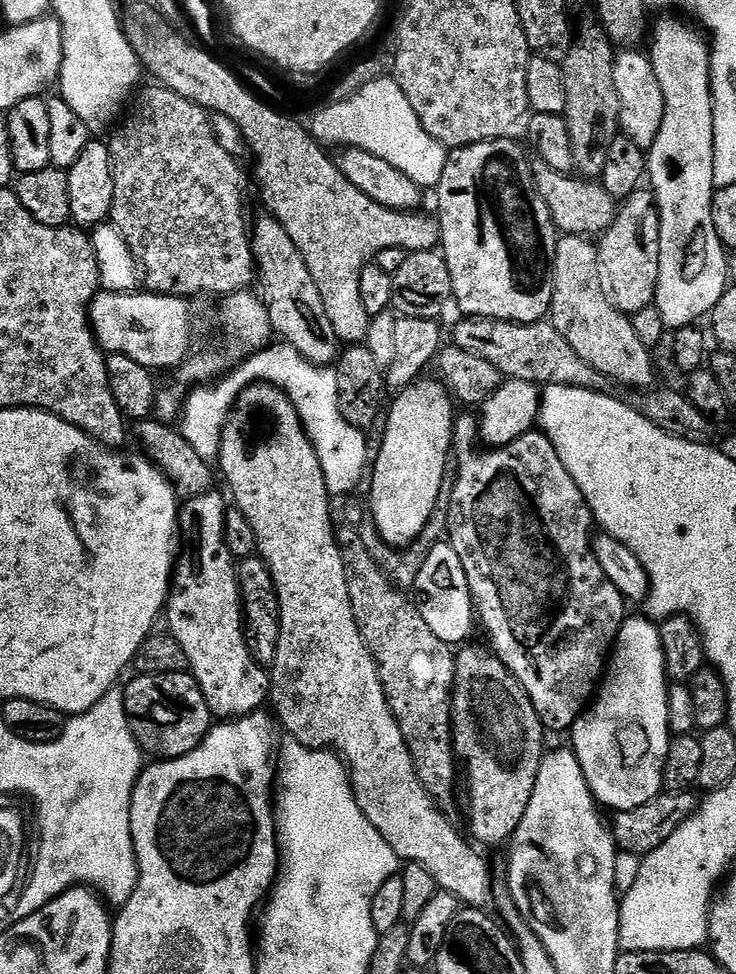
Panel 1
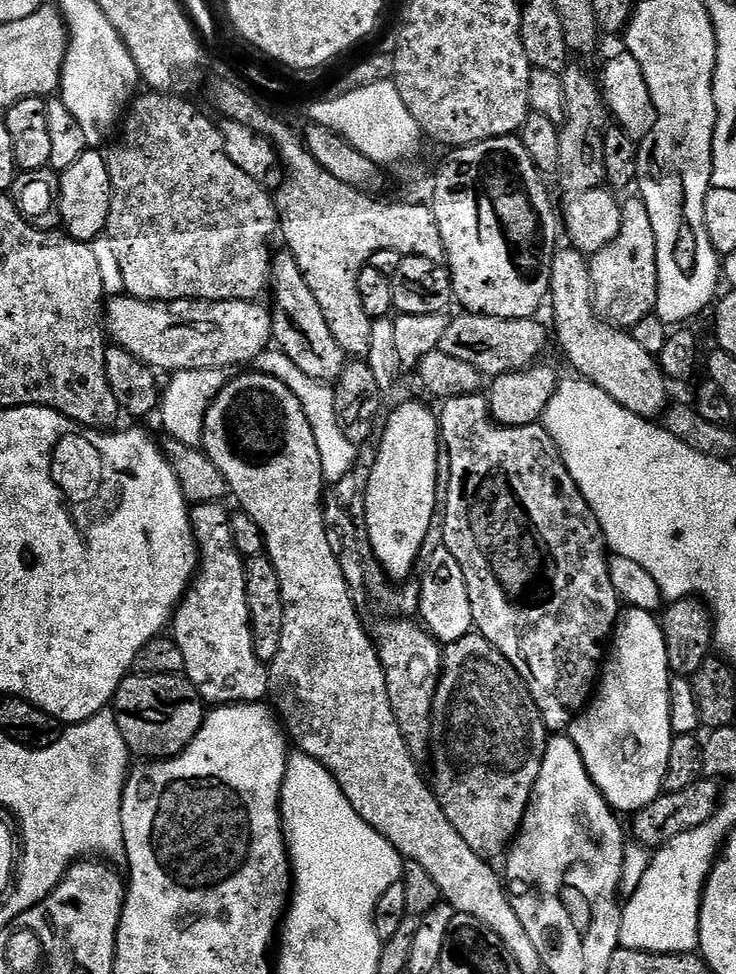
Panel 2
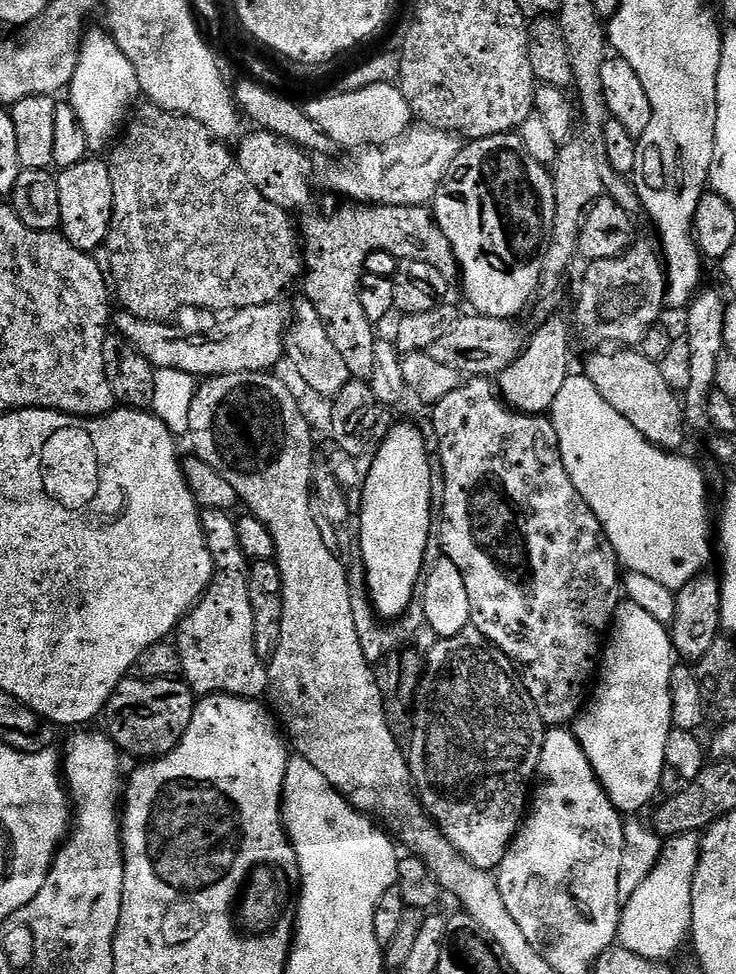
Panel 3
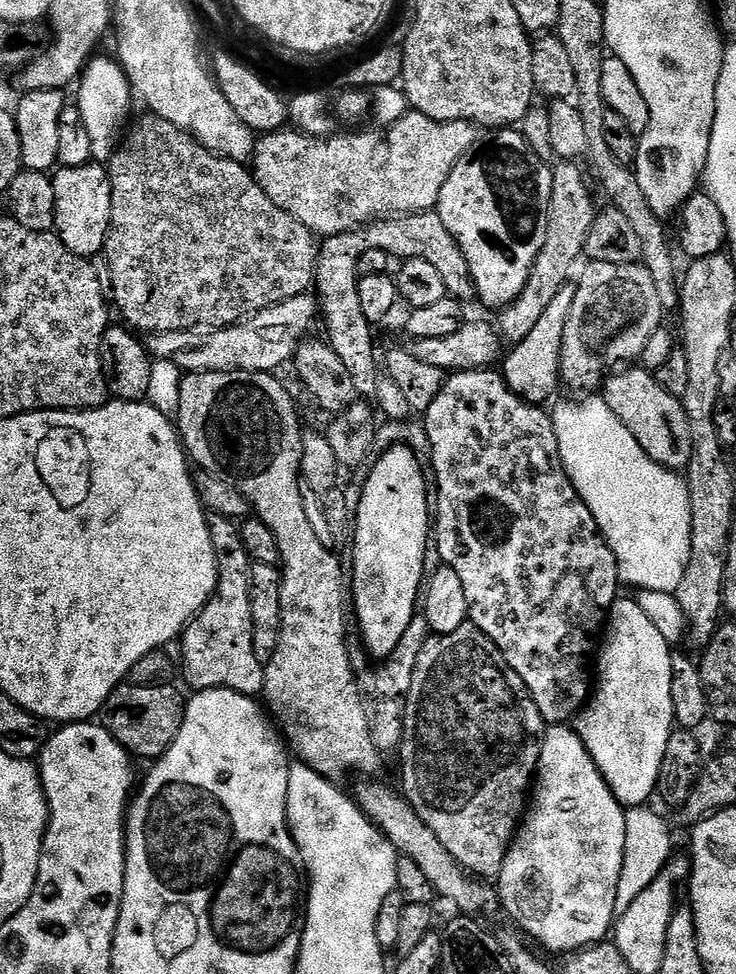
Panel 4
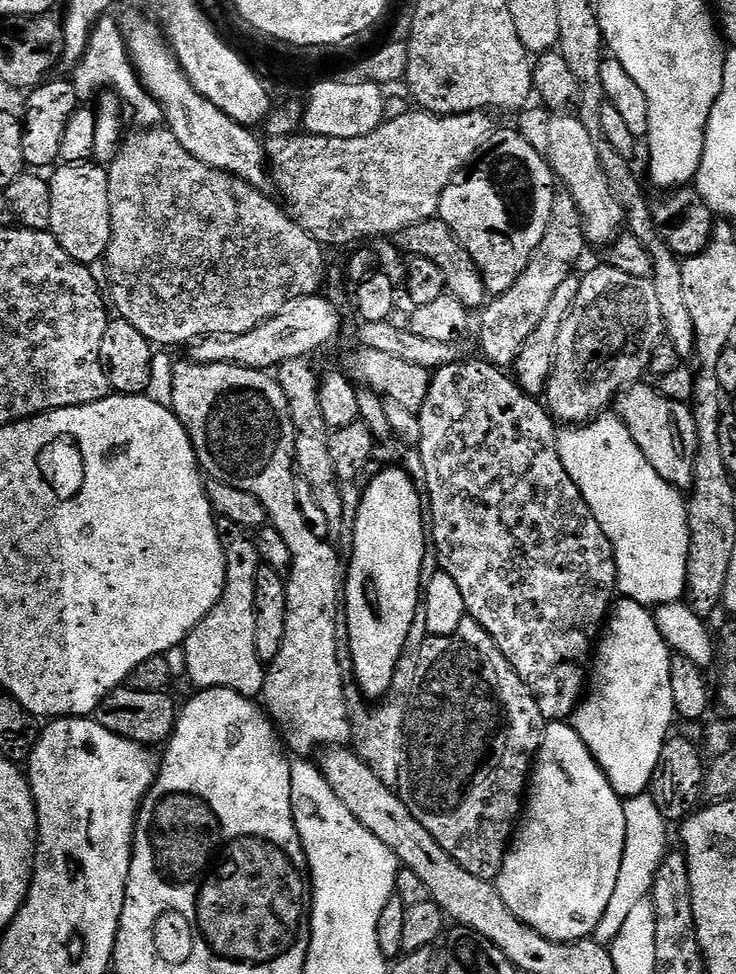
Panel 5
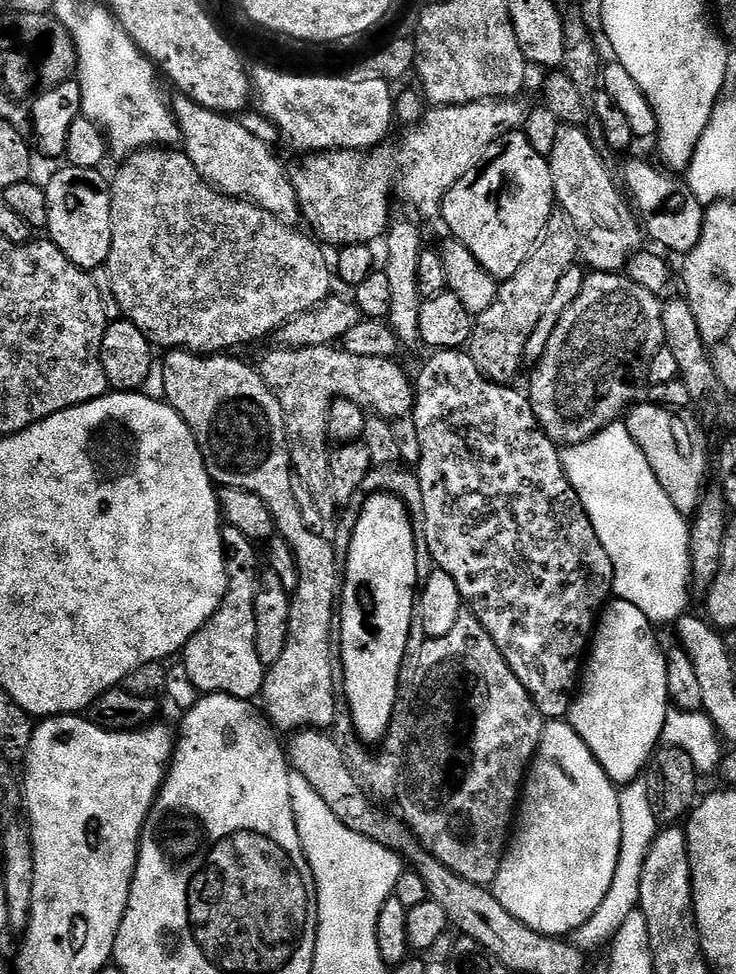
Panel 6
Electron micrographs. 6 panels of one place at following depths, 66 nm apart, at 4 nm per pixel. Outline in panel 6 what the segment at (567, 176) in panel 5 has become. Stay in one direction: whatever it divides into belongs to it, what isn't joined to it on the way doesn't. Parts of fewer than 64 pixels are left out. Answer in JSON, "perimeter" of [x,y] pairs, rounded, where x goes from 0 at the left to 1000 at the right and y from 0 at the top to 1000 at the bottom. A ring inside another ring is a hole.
{"perimeter":[[[764,129],[753,145],[753,154],[742,163],[750,176],[760,217],[772,221],[788,239],[792,270],[813,279],[842,279],[852,272],[855,263],[871,258],[872,234],[849,198],[837,194],[821,169],[822,161],[810,153],[804,141],[792,130]]]}

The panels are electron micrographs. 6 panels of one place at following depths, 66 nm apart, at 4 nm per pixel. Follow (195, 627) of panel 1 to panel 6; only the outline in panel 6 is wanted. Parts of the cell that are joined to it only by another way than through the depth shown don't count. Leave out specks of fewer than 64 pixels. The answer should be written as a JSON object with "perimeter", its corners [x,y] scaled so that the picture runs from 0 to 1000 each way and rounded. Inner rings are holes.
{"perimeter":[[[304,538],[299,543],[304,566],[310,576],[310,605],[296,622],[296,626],[261,652],[258,659],[247,667],[250,674],[250,690],[255,698],[268,706],[268,711],[300,710],[318,717],[346,720],[359,708],[359,691],[361,683],[351,676],[351,667],[345,663],[345,610],[353,601],[356,575],[348,572],[349,560],[329,544]]]}

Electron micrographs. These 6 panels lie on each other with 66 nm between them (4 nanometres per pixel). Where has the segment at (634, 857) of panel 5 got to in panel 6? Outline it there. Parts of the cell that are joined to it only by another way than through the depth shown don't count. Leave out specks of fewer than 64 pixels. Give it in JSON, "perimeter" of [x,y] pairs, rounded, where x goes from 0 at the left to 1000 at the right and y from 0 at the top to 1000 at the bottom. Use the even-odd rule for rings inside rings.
{"perimeter":[[[879,800],[860,801],[841,812],[841,839],[844,841],[844,863],[841,864],[840,889],[834,893],[834,906],[819,922],[818,930],[792,948],[785,955],[774,959],[774,967],[783,973],[803,975],[818,968],[827,968],[851,947],[859,936],[865,935],[870,927],[872,893],[883,869],[891,862],[897,845],[883,825]]]}

